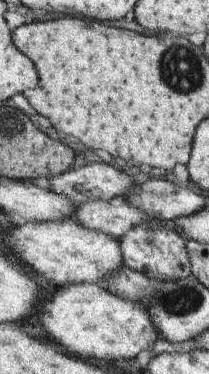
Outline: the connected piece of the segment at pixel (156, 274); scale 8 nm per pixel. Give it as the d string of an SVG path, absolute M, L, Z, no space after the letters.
M154 219L140 222L134 230L120 236L119 241L124 264L132 270L146 274L148 278L168 282L168 280L185 279L191 275L190 260L186 254L186 240L164 223Z

